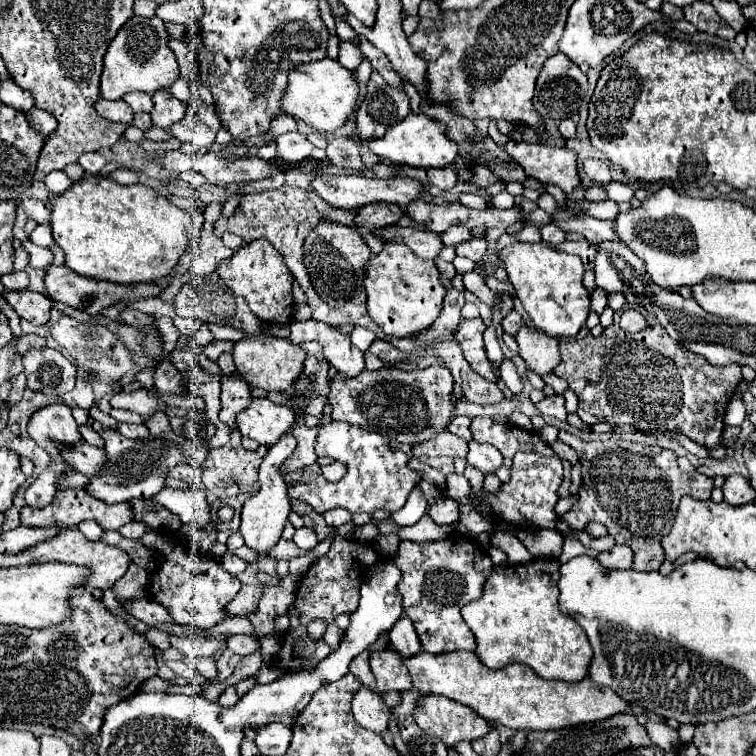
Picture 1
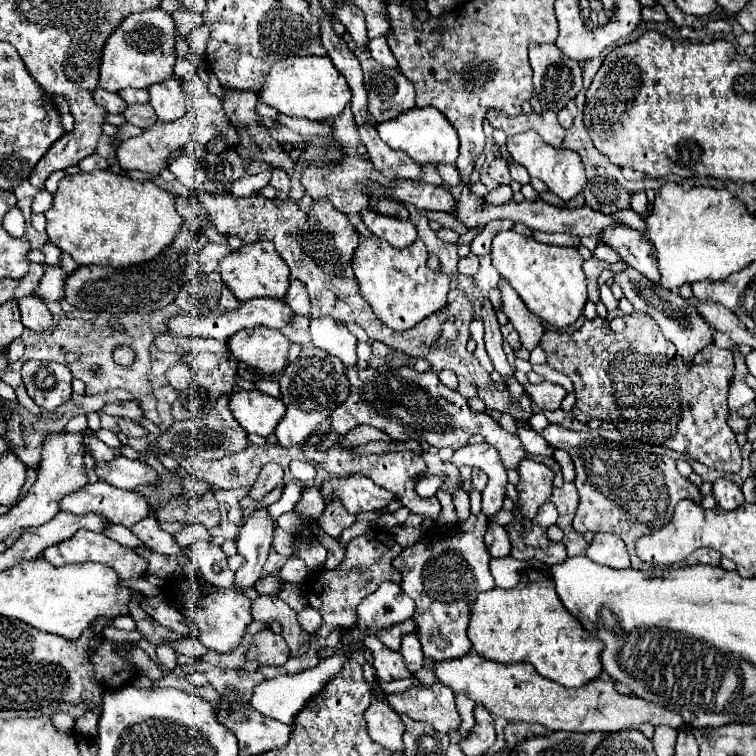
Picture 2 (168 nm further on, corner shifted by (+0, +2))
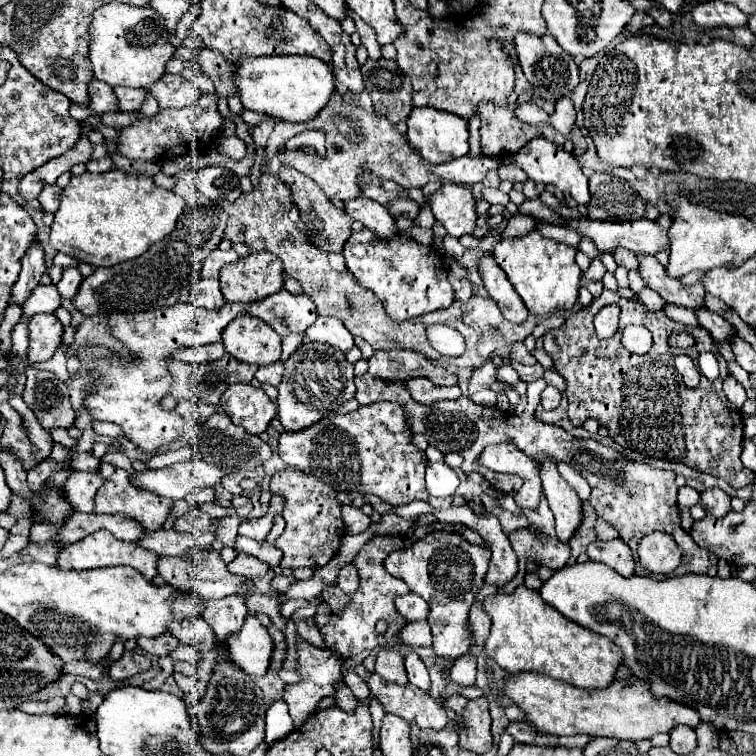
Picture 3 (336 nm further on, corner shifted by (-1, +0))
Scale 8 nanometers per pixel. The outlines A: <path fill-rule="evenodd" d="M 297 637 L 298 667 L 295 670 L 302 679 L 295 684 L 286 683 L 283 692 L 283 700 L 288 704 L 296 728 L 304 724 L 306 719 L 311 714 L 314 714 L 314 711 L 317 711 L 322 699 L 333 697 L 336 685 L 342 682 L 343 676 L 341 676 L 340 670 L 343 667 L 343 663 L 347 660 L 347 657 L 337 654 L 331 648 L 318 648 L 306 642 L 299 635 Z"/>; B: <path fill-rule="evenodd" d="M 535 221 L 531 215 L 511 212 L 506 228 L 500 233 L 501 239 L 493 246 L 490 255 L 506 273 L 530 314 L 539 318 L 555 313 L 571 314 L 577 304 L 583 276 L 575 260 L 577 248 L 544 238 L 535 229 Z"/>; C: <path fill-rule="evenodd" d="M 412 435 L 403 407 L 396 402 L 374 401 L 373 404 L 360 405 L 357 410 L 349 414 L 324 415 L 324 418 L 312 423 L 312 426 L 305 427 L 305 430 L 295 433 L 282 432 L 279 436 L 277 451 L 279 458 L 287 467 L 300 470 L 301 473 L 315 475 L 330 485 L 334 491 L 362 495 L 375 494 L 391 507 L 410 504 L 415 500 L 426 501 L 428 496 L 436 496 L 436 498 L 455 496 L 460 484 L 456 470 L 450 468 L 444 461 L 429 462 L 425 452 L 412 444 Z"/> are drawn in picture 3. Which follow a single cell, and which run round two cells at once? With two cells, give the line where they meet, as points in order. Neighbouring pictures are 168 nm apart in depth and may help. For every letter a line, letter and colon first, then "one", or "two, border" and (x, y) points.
A: one
B: two, border (534, 228), (531, 232), (523, 235), (501, 239)
C: two, border (429, 462), (424, 471), (424, 482), (429, 495)

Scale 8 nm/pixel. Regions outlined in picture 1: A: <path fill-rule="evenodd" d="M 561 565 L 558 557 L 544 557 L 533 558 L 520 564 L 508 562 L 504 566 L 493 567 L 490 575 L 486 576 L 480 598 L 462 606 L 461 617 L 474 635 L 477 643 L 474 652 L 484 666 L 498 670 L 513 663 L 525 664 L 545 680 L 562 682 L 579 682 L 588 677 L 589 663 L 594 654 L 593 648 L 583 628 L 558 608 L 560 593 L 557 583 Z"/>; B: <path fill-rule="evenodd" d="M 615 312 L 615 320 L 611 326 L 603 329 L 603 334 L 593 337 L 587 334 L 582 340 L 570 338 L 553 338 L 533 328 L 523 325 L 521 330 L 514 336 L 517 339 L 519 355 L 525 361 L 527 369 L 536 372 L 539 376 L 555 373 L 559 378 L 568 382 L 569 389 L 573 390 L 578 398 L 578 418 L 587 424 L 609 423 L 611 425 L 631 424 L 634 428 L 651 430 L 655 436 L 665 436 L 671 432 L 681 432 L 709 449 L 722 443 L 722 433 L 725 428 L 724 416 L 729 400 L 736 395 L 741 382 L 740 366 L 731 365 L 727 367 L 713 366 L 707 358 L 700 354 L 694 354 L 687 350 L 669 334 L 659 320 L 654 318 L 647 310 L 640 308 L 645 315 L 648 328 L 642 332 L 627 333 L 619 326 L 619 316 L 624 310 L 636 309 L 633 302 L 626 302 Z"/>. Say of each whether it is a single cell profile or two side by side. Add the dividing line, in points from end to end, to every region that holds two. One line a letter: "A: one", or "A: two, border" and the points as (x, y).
A: one
B: two, border (559, 338), (558, 345), (561, 361), (554, 372)

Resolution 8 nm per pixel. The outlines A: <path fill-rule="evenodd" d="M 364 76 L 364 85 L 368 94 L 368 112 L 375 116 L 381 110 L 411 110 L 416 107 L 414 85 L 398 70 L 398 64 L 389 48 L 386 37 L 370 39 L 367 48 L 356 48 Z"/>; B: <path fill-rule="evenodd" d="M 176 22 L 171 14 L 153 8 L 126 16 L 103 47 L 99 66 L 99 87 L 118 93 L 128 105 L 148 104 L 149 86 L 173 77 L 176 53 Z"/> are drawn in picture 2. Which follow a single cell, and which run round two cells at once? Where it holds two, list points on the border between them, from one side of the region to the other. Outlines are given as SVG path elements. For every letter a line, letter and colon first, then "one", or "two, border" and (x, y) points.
A: two, border (367, 48), (370, 55), (382, 65), (397, 69)
B: two, border (147, 89), (124, 87), (117, 92)

